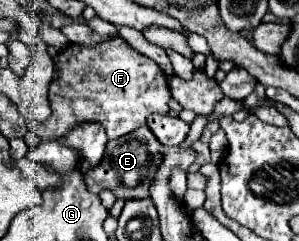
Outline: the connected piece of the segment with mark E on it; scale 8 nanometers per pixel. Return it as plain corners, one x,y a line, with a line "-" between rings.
142,126
118,140
110,140
106,146
106,156
102,158
102,162
96,168
90,168
90,172
86,174
86,186
90,192
98,194
104,188
110,188
118,198
130,200
130,198
144,198
150,196
148,188
152,184
152,178
158,170
160,164
160,142
156,140
156,136
150,132
148,126

